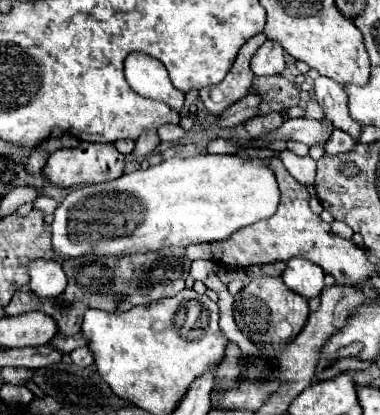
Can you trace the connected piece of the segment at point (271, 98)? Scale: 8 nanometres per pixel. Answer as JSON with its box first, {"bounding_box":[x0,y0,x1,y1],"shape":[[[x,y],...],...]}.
{"bounding_box":[250,76,300,114],"shape":[[[282,76],[254,78],[250,92],[258,92],[264,98],[260,104],[260,114],[268,114],[272,110],[286,112],[290,106],[296,106],[300,100],[298,88]]]}

